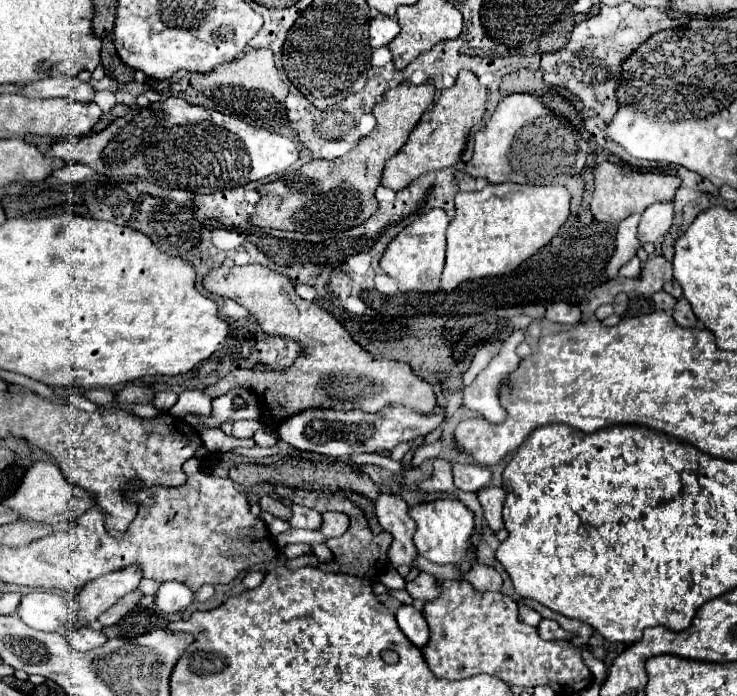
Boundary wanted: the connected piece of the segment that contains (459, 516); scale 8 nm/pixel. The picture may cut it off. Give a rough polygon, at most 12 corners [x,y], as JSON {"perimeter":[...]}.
{"perimeter":[[435,500],[409,512],[419,556],[475,562],[475,516],[463,502]]}

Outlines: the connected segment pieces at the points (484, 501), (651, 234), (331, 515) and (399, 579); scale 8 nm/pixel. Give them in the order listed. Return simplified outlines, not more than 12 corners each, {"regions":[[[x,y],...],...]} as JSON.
{"regions":[[[503,488],[479,490],[485,522],[503,528]],[[653,204],[641,214],[637,238],[657,242],[669,230],[673,208]],[[341,512],[323,514],[321,532],[325,538],[341,536],[349,518]],[[387,571],[380,582],[389,589],[404,589],[405,579],[396,571]]]}

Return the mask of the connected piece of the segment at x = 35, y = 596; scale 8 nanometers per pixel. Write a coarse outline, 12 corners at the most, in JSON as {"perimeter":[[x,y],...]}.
{"perimeter":[[37,590],[21,598],[27,626],[51,632],[75,614],[75,602]]}

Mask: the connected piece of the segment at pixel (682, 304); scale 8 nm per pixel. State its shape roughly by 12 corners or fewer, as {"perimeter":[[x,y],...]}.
{"perimeter":[[683,296],[673,306],[673,318],[685,328],[697,326],[689,302]]}

